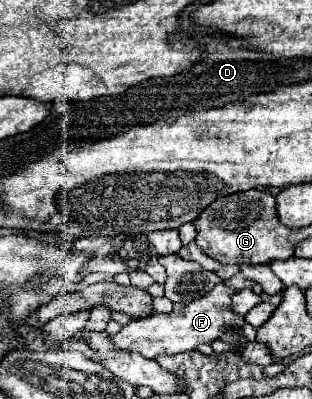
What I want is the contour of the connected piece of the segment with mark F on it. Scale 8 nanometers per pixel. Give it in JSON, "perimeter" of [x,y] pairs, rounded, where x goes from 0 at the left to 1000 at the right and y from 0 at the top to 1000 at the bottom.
{"perimeter":[[[705,709],[692,714],[660,744],[641,744],[609,759],[558,764],[551,784],[532,789],[481,789],[462,799],[423,799],[410,815],[397,815],[372,840],[359,840],[365,865],[404,880],[436,880],[468,900],[494,900],[500,890],[564,890],[590,880],[622,880],[635,865],[686,860],[712,845],[718,830],[750,830],[782,820],[782,794],[763,794],[744,779],[737,744],[750,739],[750,724]]]}

